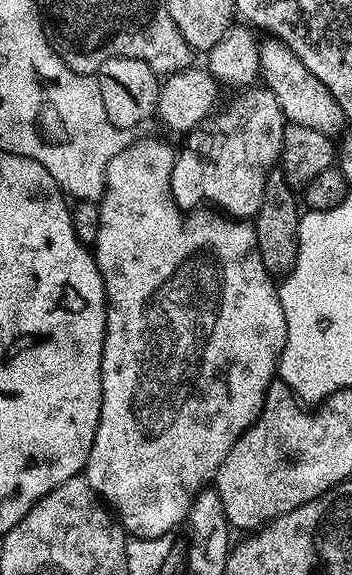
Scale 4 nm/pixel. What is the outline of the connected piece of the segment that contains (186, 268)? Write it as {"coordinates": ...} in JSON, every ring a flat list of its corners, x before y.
{"coordinates":[[159,139,128,142,122,151,111,158,107,166,107,187,103,191,103,198,98,202,101,233,97,233,93,248,107,298,107,328,101,357,101,417,97,425,97,437,93,437,93,449,89,453,85,478,96,495,117,516,122,530,137,539,161,537,174,532,174,527,190,516,196,495,214,480,229,449,233,449,235,442,257,421,263,408,265,393,277,377,279,358,285,349,287,336,279,288,261,261,254,226,250,222,228,217,211,209,195,209,184,214,171,195,171,170,176,158,176,152,171,152,170,145]]}

